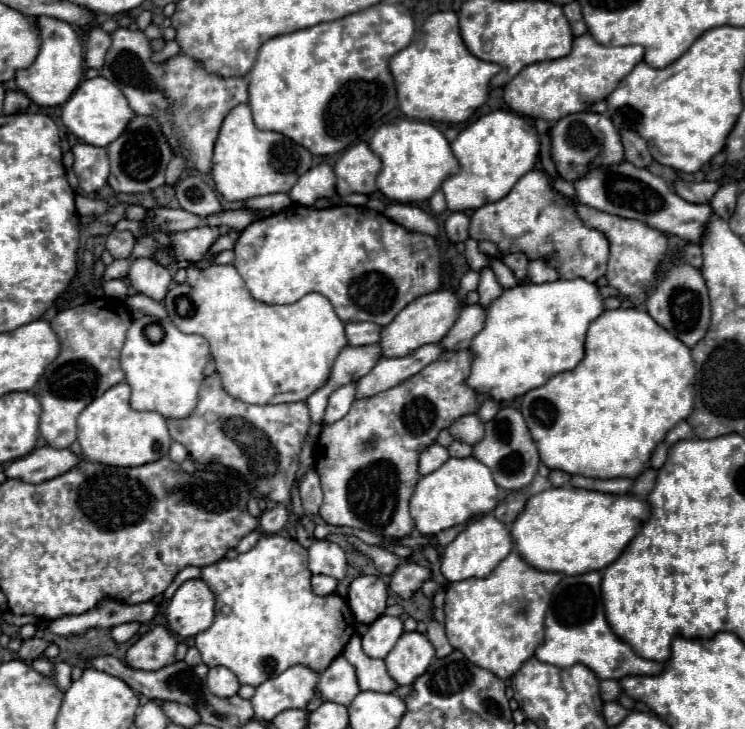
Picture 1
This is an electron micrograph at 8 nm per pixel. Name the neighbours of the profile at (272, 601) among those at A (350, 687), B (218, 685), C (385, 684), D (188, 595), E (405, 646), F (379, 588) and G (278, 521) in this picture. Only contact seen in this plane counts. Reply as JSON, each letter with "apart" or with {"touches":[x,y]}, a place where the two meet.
{"A":{"touches":[330,663]},"B":{"touches":[230,670]},"C":{"touches":[347,643]},"D":{"touches":[213,610]},"E":"apart","F":{"touches":[350,608]},"G":{"touches":[272,533]}}

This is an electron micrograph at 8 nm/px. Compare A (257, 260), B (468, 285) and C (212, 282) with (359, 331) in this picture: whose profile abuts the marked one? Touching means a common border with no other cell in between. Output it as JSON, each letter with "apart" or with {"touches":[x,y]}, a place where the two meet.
{"A":{"touches":[365,321]},"B":"apart","C":{"touches":[345,334]}}

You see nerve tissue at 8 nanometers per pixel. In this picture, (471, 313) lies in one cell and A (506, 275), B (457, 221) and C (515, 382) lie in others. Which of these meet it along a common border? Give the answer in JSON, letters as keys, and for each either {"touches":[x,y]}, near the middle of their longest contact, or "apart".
{"A":"apart","B":"apart","C":{"touches":[480,329]}}

